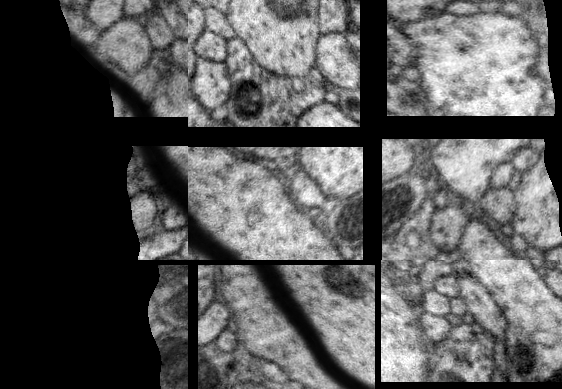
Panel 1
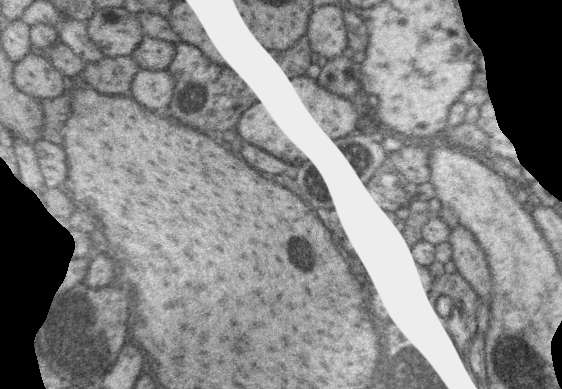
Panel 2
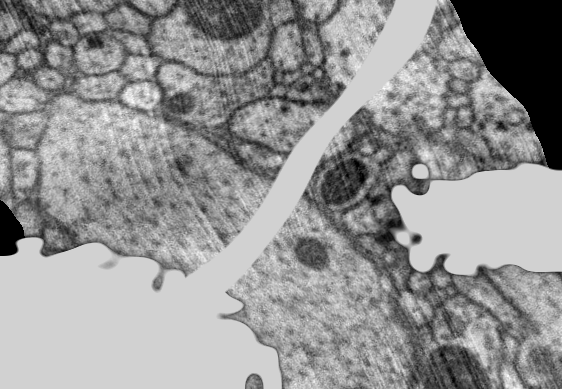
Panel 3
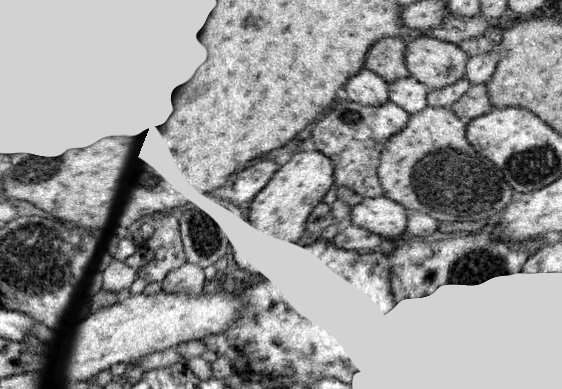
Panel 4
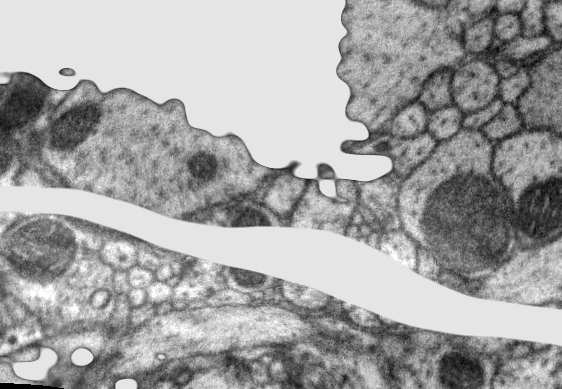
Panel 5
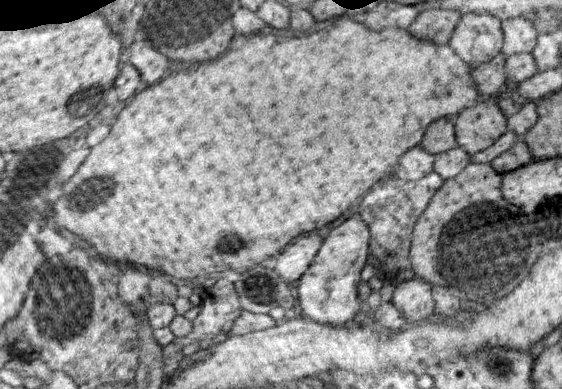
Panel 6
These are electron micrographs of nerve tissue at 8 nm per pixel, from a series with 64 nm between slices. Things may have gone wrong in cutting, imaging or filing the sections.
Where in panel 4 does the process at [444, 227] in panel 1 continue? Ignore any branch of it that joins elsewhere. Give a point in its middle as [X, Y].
[187, 278]

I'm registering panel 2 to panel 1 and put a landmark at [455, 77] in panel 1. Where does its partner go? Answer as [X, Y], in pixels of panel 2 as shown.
[396, 55]

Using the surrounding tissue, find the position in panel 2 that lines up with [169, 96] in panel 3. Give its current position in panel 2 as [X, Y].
[183, 92]

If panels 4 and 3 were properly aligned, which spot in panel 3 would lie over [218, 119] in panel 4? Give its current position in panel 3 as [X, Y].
[212, 199]

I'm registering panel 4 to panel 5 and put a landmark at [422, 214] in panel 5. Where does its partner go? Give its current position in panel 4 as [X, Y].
[404, 180]

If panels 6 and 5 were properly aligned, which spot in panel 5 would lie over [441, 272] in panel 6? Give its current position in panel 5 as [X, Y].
[424, 235]

